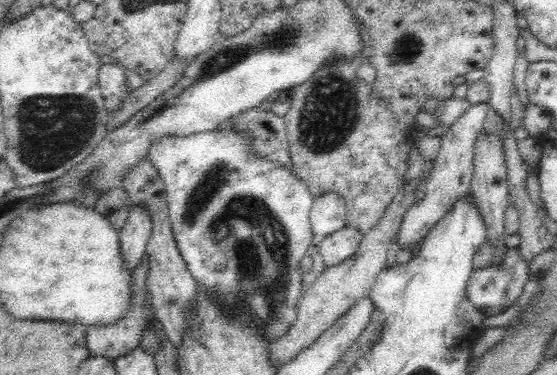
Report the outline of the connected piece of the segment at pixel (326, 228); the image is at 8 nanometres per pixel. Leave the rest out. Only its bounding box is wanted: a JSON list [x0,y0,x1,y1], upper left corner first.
[309,191,347,242]

